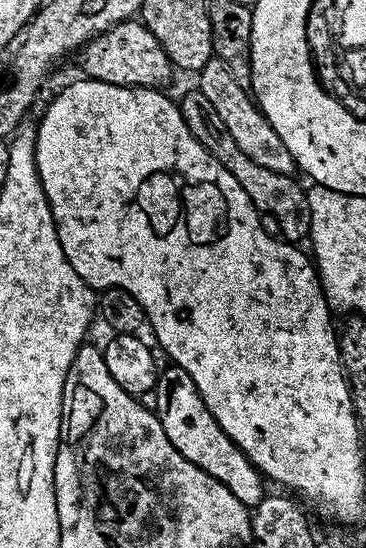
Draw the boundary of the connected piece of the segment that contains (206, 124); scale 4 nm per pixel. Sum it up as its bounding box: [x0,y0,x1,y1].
[177,90,311,242]

